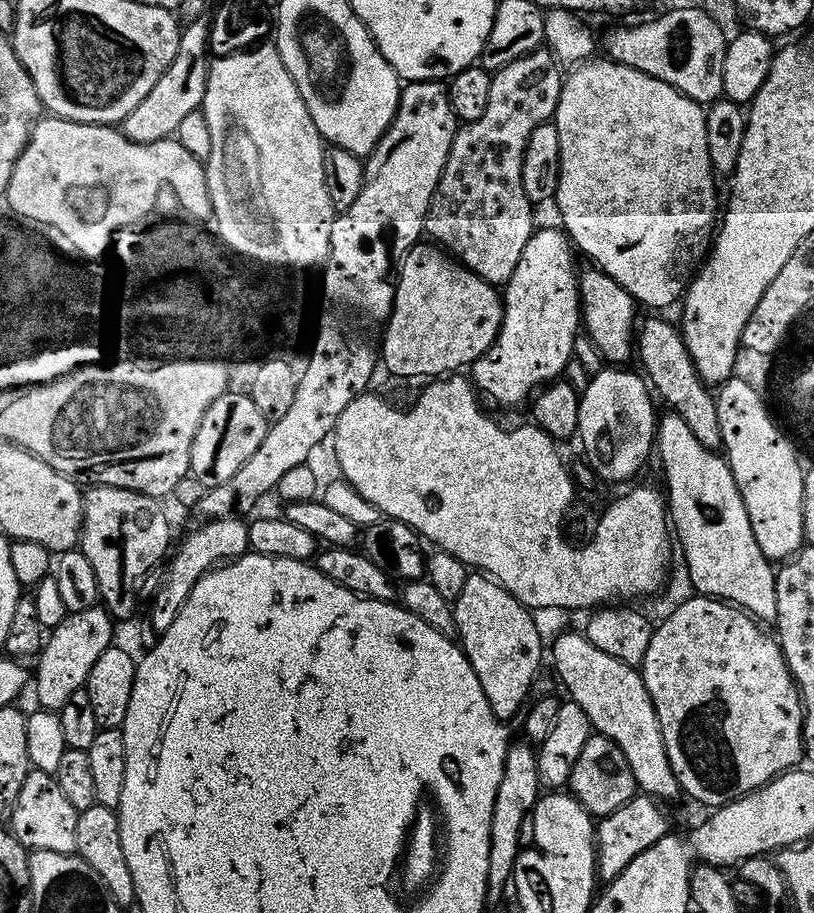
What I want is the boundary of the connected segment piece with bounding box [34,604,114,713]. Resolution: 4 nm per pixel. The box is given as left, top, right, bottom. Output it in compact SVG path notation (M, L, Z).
M97 604L86 610L68 613L62 618L59 626L51 629L43 648L40 649L39 656L34 660L36 700L40 703L37 705L41 709L59 713L60 708L66 706L70 694L84 687L90 669L94 667L94 662L98 662L98 654L102 654L102 650L113 647L112 627L114 621L108 615L107 609Z

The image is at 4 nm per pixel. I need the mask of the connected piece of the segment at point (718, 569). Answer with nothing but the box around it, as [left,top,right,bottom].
[655,410,776,622]

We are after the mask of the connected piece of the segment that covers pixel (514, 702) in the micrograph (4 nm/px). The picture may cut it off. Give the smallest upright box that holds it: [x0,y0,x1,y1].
[452,574,546,722]

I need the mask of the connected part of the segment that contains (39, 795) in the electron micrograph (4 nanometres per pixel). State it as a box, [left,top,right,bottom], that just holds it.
[10,768,78,853]

